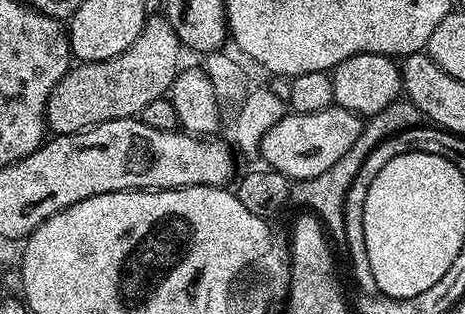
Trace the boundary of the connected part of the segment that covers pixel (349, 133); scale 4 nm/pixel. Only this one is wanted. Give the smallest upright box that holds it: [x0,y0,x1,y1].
[258,107,363,182]

